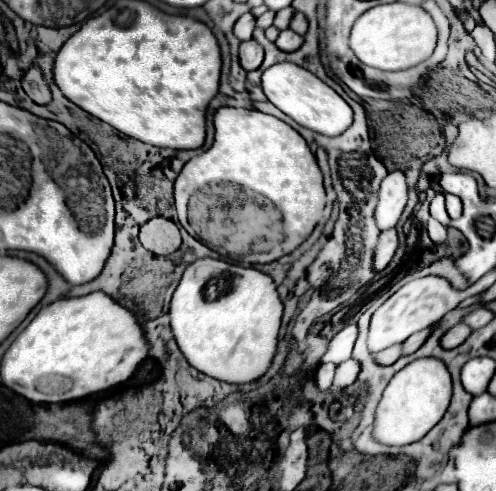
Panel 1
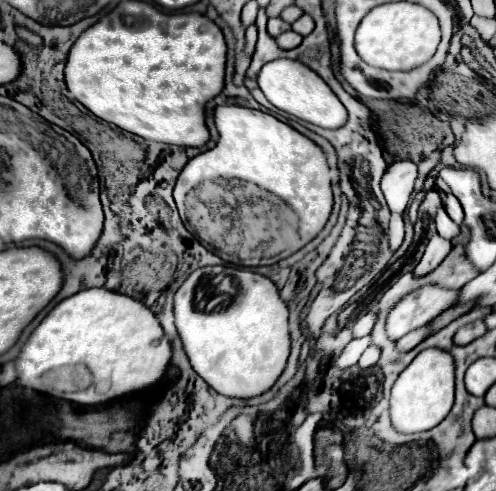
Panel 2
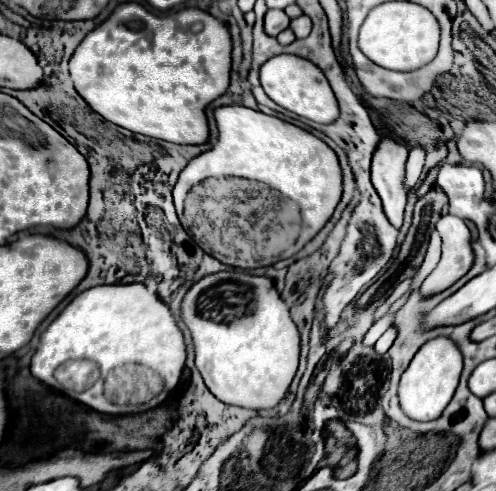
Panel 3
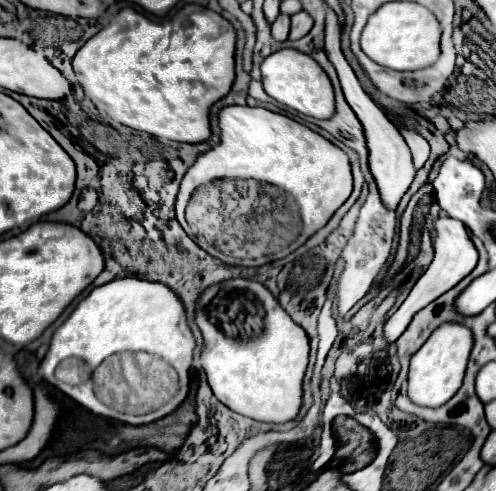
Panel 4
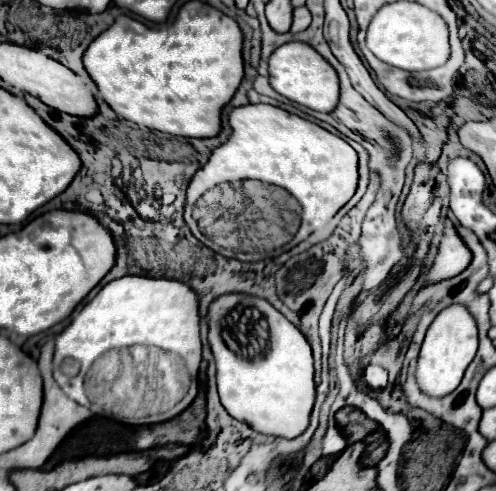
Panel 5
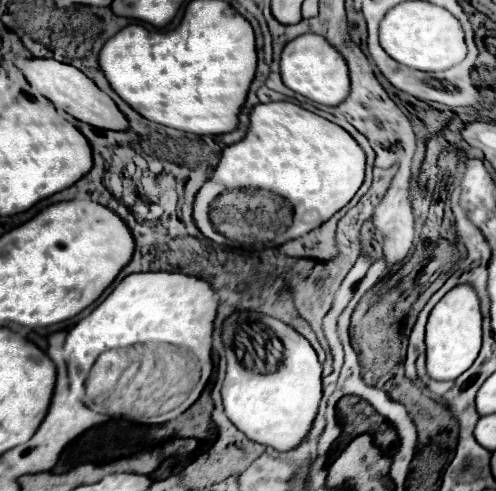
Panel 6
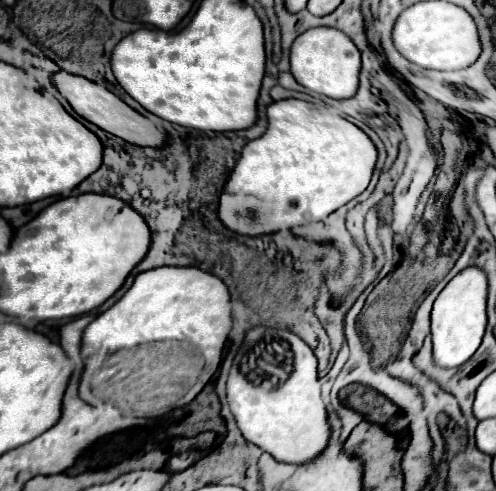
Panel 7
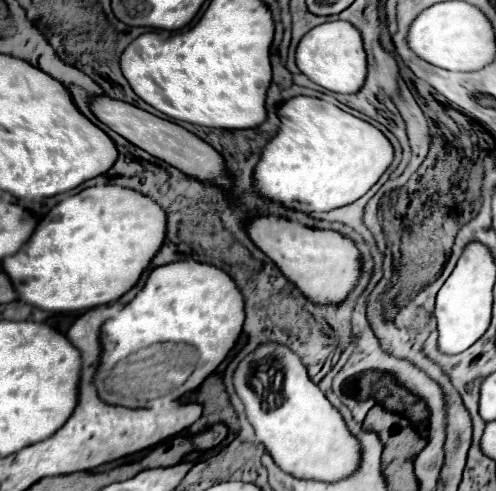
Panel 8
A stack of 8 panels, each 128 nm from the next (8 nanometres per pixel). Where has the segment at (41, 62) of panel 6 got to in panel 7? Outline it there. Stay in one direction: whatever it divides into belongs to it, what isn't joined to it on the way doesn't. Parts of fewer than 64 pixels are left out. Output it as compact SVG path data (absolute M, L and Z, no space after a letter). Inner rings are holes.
M70 72L52 74L52 84L68 100L68 104L72 106L72 110L78 116L82 116L88 122L96 124L104 132L110 132L110 134L114 134L114 136L118 136L118 138L122 138L122 140L126 140L130 144L138 144L138 146L164 144L164 132L160 128L156 128L154 122L150 122L148 118L140 116L136 110L126 106L118 96L114 96L104 86L100 86L100 84L96 84L92 80L84 80L84 76L76 76L76 74L70 74Z

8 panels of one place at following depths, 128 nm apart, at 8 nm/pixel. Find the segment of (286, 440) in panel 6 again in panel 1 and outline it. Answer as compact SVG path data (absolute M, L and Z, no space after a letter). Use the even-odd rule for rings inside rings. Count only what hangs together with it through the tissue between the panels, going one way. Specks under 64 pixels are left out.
M200 258L188 264L184 270L180 284L172 296L170 304L170 326L174 332L174 338L186 356L186 360L200 372L224 380L224 382L234 382L234 384L244 384L252 382L258 376L266 372L266 368L272 362L272 356L276 352L276 338L280 330L280 320L282 320L282 302L276 292L274 280L252 268L252 266L240 266L240 264L230 264L226 260L214 260L214 258ZM210 280L222 280L224 290L216 300L206 300L204 290Z

